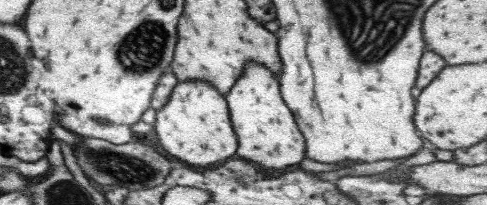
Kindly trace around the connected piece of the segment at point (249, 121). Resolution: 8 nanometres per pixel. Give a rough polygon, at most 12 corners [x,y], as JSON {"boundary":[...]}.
{"boundary":[[247,62],[224,96],[235,156],[265,171],[303,160],[278,78]]}

